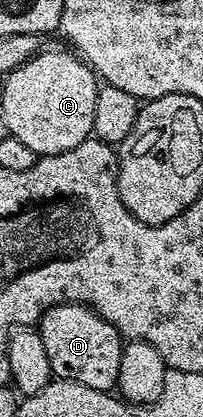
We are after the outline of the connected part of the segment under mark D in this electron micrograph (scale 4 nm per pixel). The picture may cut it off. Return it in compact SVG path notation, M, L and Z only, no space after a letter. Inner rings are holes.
M80 304L52 306L40 320L39 333L47 348L47 360L51 360L54 379L71 380L106 392L116 387L123 339L121 333L94 310Z

